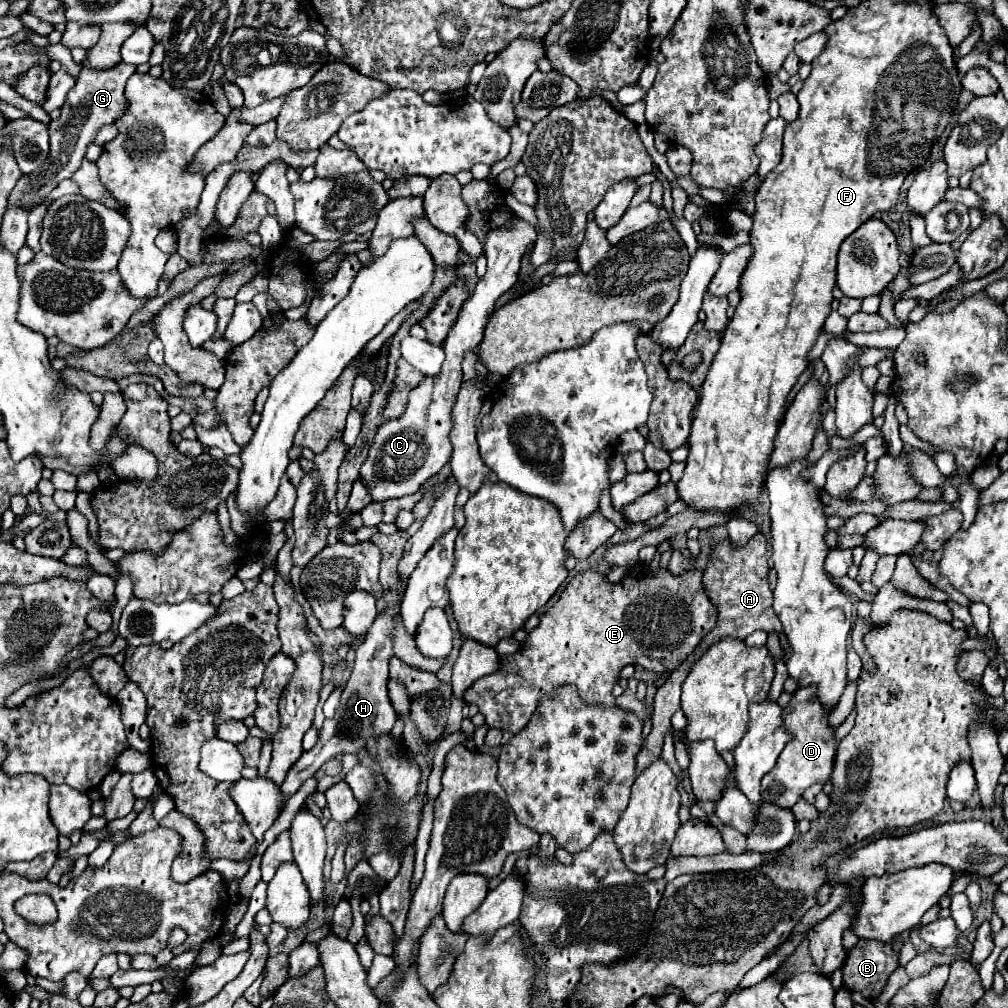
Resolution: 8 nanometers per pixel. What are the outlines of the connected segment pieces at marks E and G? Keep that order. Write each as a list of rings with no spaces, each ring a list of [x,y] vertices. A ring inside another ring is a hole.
[[[636,562],[628,568],[628,574],[622,578],[622,582],[612,584],[608,592],[602,574],[592,570],[580,572],[568,582],[560,600],[540,616],[540,626],[530,632],[528,640],[524,642],[524,650],[512,656],[504,656],[502,670],[476,680],[474,686],[466,690],[464,700],[480,708],[490,728],[500,728],[512,734],[522,732],[532,718],[532,712],[536,712],[540,706],[540,700],[554,694],[556,688],[564,684],[574,684],[586,704],[616,706],[614,700],[610,700],[612,686],[616,684],[618,674],[626,664],[638,664],[644,670],[656,674],[666,672],[666,668],[676,670],[700,644],[702,636],[714,628],[716,618],[718,612],[706,596],[700,570],[690,570],[682,576],[674,576],[668,568],[658,568],[652,572],[650,562]]]
[[[124,62],[116,64],[116,68],[108,68],[108,72],[96,72],[96,68],[80,70],[76,86],[66,96],[60,118],[52,120],[48,126],[48,132],[50,132],[48,160],[38,168],[38,172],[18,180],[18,184],[10,192],[8,206],[32,208],[40,198],[50,194],[62,180],[72,178],[72,174],[80,168],[86,156],[86,148],[94,142],[96,132],[106,124],[114,124],[126,112],[128,100],[124,96],[124,86],[134,72],[136,72],[136,66],[124,64]]]

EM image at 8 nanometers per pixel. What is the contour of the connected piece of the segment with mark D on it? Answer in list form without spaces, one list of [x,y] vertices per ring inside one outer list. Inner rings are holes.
[[[814,686],[798,688],[792,694],[790,704],[782,712],[782,724],[786,732],[792,734],[792,740],[786,744],[776,766],[762,778],[762,798],[776,802],[778,806],[792,808],[800,800],[806,788],[810,788],[816,782],[830,780],[834,768],[836,740],[834,740],[834,730],[828,726],[826,708],[816,700]]]

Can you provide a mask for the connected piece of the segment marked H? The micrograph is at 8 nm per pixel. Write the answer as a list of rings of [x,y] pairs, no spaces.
[[[390,606],[382,616],[378,616],[366,634],[366,640],[356,650],[356,662],[354,662],[350,680],[342,692],[342,698],[340,698],[340,704],[336,708],[334,718],[324,720],[318,742],[314,744],[312,750],[304,752],[300,756],[300,760],[290,768],[286,780],[280,788],[284,792],[284,802],[304,784],[304,780],[314,776],[314,772],[324,762],[328,762],[332,756],[348,754],[348,752],[360,752],[360,750],[364,750],[368,736],[382,736],[382,734],[388,734],[392,730],[392,726],[396,722],[396,712],[394,712],[392,704],[388,702],[386,680],[388,680],[388,660],[394,654],[390,630],[394,626],[396,614],[398,614],[398,606]]]

